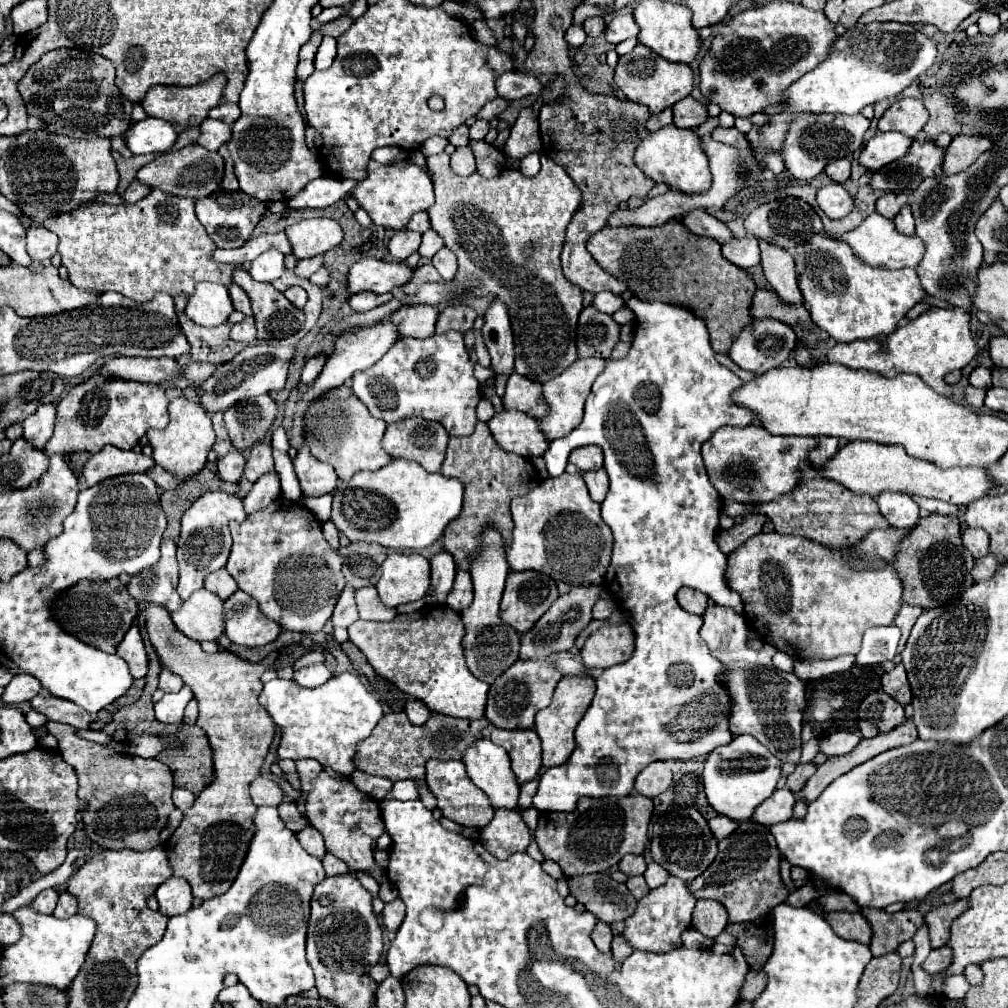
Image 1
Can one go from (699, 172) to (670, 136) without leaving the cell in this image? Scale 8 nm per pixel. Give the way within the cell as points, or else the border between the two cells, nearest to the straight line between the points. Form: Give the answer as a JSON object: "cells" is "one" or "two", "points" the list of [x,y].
{"cells":"one","points":[[676,161]]}

